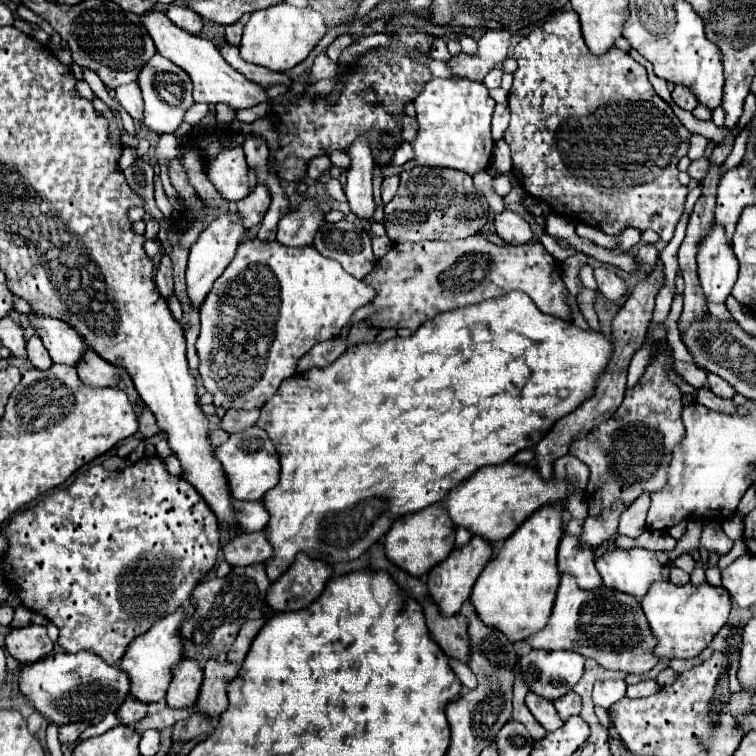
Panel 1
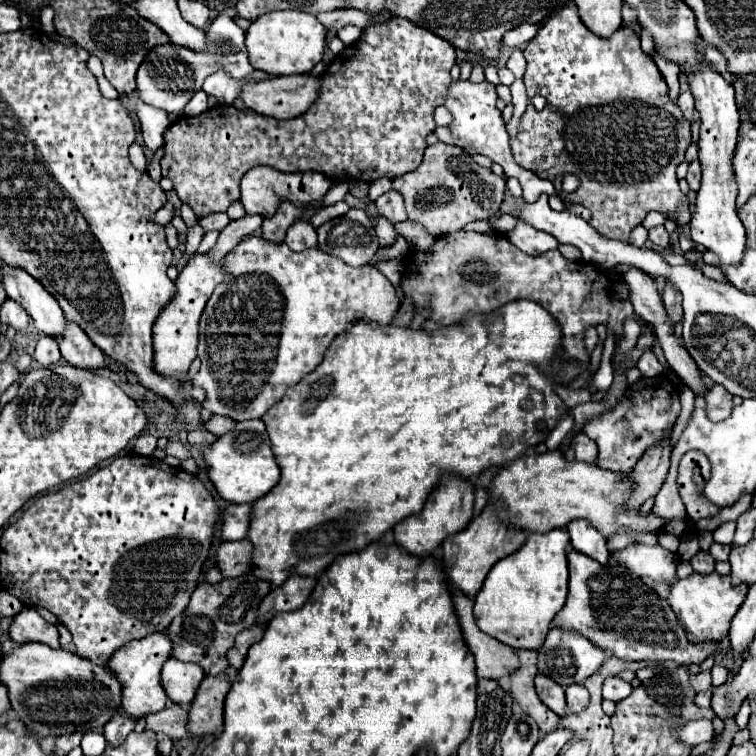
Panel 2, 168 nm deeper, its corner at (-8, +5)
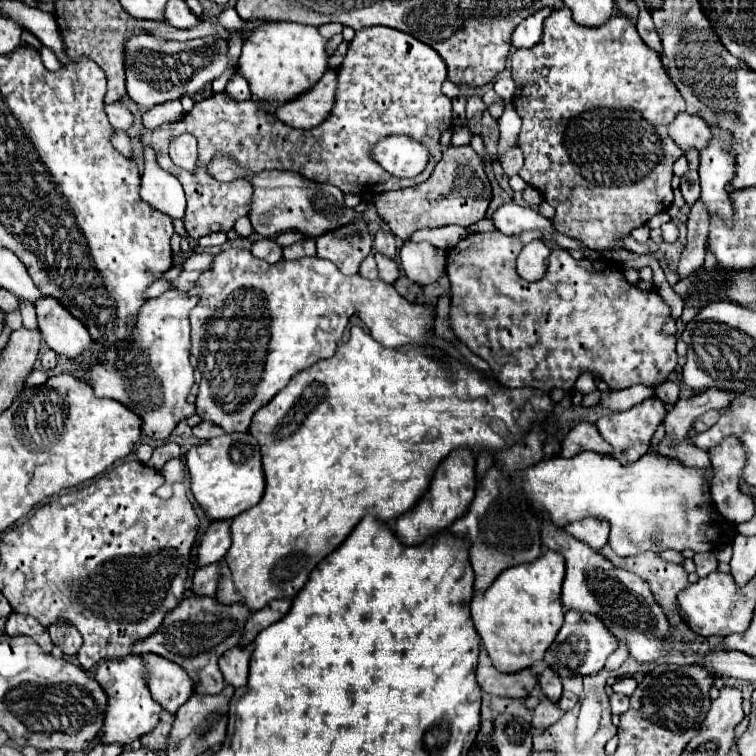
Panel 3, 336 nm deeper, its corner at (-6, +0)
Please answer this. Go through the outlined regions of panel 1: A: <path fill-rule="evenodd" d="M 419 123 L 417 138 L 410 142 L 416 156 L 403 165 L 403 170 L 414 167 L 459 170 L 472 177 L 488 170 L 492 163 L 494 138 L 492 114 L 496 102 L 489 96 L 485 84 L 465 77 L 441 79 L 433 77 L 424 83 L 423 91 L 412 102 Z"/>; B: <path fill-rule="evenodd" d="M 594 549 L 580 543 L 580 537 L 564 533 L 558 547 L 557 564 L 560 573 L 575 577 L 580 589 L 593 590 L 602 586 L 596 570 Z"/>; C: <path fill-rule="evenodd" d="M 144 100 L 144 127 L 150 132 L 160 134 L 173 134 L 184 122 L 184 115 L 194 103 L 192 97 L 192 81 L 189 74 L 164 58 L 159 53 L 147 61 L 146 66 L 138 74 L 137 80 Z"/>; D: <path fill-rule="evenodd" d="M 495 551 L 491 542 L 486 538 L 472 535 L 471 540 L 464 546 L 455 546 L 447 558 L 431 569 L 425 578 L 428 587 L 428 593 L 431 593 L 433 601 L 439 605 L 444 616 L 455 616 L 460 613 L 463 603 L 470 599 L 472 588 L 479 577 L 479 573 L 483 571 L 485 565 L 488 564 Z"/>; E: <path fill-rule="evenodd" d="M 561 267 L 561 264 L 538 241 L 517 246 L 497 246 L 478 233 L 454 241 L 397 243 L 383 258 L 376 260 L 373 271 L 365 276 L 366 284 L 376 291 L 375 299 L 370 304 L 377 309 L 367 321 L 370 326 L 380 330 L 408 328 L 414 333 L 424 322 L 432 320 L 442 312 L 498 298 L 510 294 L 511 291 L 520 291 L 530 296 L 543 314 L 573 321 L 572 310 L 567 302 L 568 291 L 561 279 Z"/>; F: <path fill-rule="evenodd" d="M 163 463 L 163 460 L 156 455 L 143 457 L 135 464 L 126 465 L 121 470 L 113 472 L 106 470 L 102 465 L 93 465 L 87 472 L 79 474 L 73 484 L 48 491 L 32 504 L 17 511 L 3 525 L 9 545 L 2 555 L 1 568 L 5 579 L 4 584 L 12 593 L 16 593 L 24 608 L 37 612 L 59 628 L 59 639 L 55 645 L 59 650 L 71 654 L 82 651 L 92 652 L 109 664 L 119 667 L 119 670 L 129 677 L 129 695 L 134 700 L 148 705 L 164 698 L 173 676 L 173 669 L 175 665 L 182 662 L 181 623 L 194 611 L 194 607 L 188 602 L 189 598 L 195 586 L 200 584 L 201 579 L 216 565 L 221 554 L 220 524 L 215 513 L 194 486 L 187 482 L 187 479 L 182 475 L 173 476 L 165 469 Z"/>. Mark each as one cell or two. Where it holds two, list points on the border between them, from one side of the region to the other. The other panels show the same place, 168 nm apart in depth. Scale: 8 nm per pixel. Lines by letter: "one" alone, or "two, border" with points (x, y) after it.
A: one
B: one
C: one
D: one
E: one
F: two, border (187, 602), (135, 637), (126, 646), (118, 666)

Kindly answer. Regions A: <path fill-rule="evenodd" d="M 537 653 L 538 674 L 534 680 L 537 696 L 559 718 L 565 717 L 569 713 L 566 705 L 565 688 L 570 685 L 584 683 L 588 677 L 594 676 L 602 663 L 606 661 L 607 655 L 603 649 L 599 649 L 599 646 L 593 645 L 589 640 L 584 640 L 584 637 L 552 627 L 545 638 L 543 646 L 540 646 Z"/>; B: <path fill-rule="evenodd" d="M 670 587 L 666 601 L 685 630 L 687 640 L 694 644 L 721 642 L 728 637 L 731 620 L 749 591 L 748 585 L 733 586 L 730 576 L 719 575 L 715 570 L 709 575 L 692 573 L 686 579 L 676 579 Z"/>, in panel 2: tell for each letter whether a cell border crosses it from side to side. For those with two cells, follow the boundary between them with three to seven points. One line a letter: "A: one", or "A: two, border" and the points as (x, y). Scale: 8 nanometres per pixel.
A: two, border (538, 674), (542, 673), (548, 676), (564, 688)
B: one

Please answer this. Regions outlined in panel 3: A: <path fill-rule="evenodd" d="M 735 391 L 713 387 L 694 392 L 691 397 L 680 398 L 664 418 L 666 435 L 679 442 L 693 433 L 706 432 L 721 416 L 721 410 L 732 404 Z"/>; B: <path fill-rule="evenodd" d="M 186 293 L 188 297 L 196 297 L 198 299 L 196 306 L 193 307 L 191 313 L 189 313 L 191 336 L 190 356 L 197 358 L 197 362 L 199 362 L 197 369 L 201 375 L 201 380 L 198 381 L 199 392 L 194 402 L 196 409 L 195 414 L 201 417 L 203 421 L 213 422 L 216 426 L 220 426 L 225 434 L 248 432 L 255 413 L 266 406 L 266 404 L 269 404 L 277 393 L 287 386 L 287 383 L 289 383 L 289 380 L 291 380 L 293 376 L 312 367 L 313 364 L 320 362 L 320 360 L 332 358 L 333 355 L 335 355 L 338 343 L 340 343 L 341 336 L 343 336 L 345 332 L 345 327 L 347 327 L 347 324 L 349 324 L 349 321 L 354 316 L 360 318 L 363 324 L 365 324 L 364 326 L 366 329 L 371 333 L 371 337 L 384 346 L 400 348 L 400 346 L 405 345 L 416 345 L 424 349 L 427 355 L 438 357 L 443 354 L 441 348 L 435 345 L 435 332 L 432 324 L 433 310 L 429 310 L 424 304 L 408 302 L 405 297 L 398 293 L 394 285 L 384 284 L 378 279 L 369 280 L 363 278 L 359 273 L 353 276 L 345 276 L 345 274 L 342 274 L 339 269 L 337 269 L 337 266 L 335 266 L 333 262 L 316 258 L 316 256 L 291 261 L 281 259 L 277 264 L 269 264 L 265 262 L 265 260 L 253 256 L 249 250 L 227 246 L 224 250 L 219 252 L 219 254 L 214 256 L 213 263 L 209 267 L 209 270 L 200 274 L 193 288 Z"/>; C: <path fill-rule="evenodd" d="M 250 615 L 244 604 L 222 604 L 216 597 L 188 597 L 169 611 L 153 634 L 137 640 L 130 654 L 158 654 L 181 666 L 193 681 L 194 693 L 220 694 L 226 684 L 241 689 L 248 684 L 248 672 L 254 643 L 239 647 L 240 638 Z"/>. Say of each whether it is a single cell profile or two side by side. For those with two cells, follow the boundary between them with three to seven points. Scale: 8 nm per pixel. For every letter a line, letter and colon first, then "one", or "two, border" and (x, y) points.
A: two, border (720, 411), (710, 409), (702, 413), (692, 422), (692, 431)
B: one
C: two, border (237, 645), (227, 649), (217, 661), (222, 678), (226, 683)

